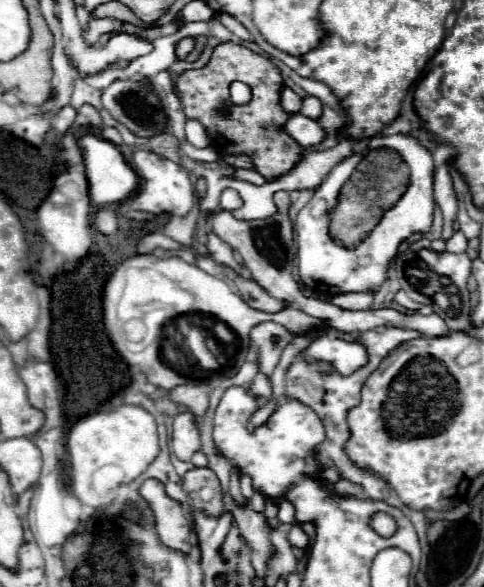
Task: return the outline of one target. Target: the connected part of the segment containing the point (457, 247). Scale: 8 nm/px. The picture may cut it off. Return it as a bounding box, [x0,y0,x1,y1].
[445,231,465,253]

